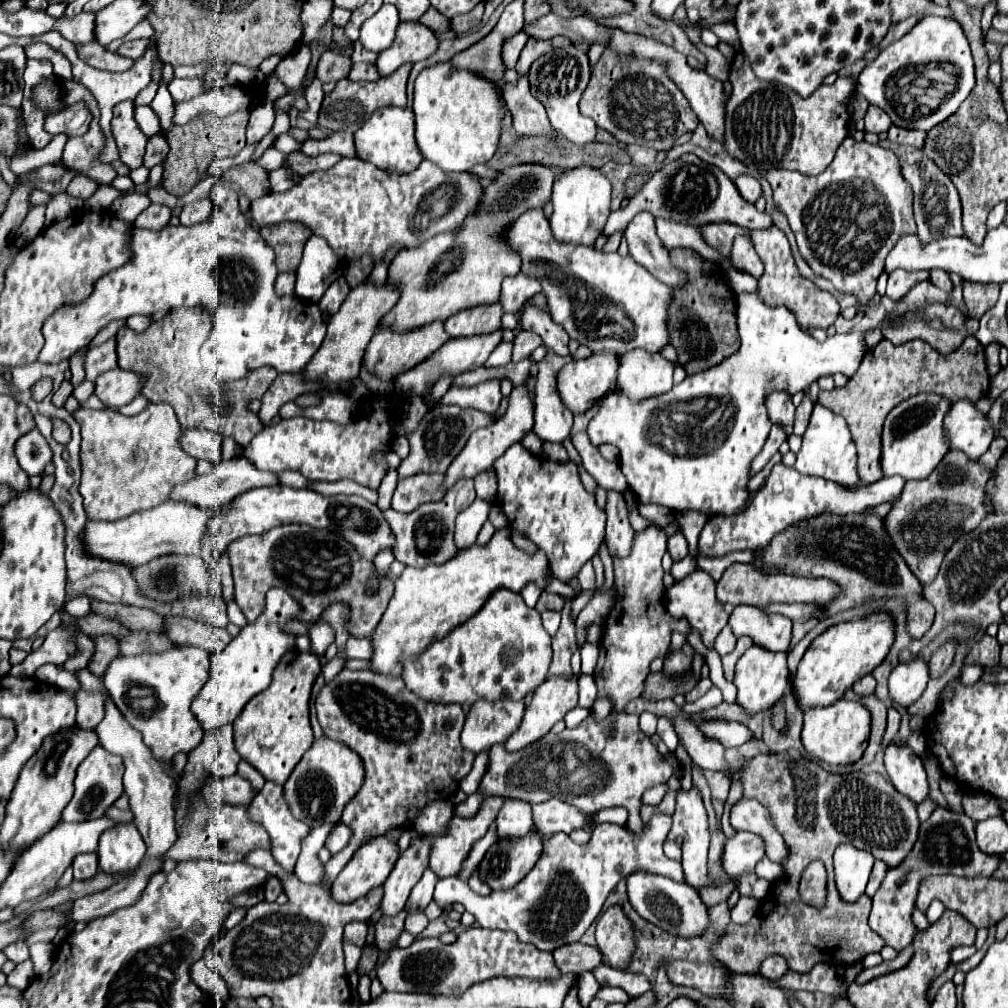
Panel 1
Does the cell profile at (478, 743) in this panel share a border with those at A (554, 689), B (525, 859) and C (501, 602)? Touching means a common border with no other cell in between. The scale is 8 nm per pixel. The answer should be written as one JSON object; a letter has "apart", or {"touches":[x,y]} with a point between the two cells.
{"A":{"touches":[518,726]},"B":"apart","C":{"touches":[496,701]}}

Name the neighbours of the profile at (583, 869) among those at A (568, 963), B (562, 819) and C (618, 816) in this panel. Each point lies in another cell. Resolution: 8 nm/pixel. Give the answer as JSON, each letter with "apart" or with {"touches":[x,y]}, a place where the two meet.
{"A":{"touches":[565,944]},"B":{"touches":[560,831]},"C":{"touches":[609,822]}}

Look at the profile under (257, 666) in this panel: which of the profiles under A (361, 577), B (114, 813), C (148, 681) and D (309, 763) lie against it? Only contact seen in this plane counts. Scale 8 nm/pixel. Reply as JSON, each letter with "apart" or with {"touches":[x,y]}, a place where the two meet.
{"A":{"touches":[287,592]},"B":"apart","C":{"touches":[198,693]},"D":"apart"}

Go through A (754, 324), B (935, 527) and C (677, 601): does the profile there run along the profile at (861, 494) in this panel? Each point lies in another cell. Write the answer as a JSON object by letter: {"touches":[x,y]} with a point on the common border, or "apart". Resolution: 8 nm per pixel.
{"A":{"touches":[726,514]},"B":{"touches":[901,492]},"C":{"touches":[687,575]}}

